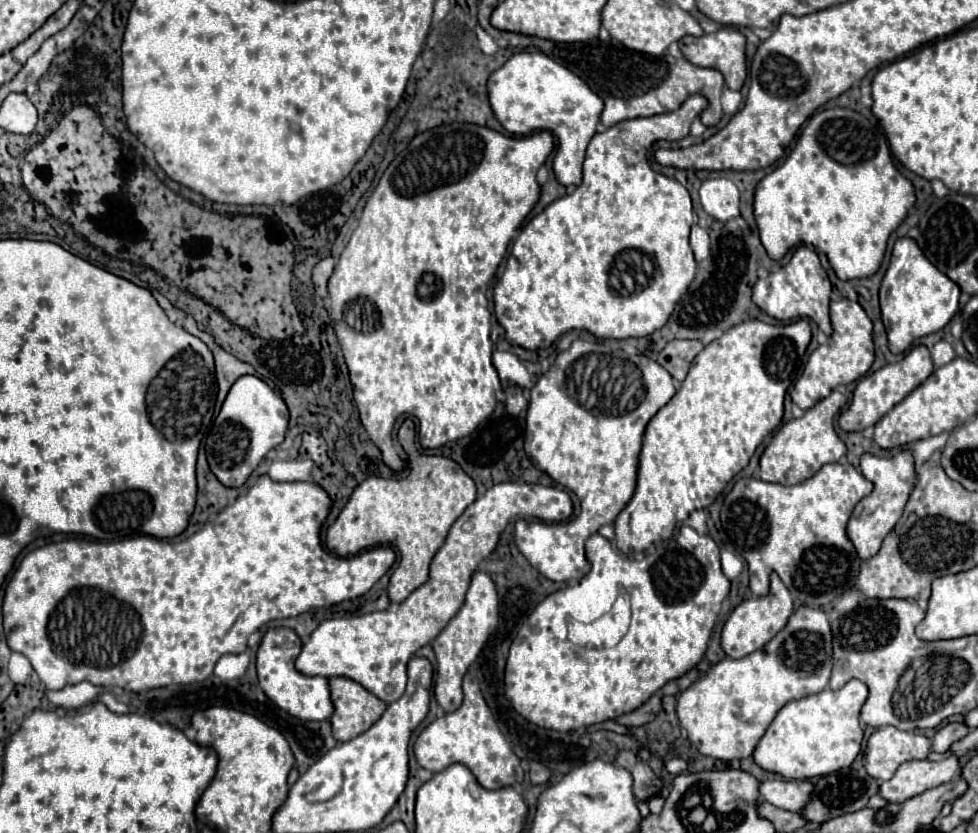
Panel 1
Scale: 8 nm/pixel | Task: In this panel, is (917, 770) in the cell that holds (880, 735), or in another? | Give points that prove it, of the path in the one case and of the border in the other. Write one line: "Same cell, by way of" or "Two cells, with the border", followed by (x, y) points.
Two cells, with the border (881, 782), (889, 781), (894, 776), (896, 769), (898, 769), (898, 767), (902, 763), (904, 763), (904, 761), (924, 760), (928, 758)

